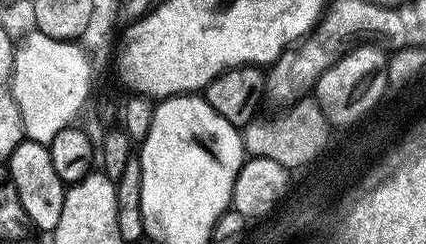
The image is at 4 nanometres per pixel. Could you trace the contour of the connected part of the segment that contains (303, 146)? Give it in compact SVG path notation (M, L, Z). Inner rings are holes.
M299 99L281 109L284 110L273 117L257 115L243 126L244 152L248 157L276 157L276 160L288 162L288 170L296 171L299 165L310 164L329 144L329 140L325 136L318 103L313 99Z

